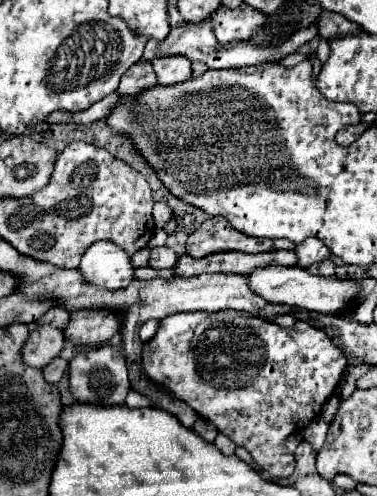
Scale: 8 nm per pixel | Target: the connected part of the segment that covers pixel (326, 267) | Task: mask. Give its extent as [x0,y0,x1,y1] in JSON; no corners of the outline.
[308,260,334,276]

